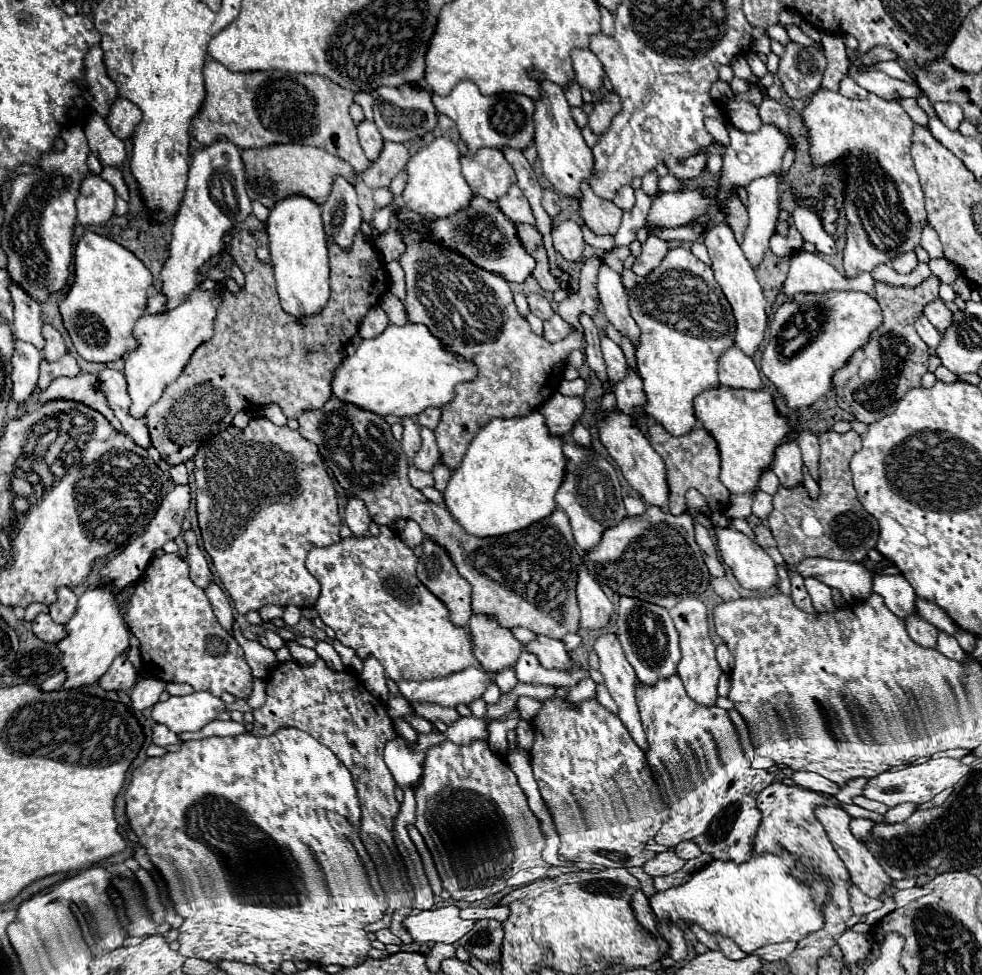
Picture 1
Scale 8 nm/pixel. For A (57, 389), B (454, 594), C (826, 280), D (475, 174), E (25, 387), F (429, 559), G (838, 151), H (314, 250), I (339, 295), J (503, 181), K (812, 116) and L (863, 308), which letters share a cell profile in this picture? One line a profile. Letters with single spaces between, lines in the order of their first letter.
A
B F
C
D J
E
G K
H
I
L

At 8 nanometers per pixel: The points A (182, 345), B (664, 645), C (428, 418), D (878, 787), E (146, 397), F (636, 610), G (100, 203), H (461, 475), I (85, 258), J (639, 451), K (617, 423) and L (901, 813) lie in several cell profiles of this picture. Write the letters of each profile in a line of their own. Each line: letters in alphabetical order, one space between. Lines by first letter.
A E
B F
C
D
G
H
I
J K
L

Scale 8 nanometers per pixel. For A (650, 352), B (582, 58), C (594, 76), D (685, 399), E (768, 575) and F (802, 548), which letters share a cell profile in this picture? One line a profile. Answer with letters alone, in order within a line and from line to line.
A D
B C
E
F

